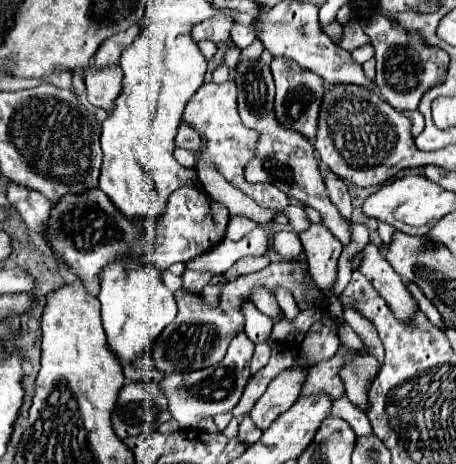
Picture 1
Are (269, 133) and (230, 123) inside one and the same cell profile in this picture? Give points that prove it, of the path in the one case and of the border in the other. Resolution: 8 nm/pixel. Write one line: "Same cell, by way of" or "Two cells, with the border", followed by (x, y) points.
Two cells, with the border (236, 84), (238, 86), (238, 111), (242, 123), (259, 134), (259, 143), (257, 148), (255, 148), (254, 160), (251, 160), (246, 165), (246, 168)

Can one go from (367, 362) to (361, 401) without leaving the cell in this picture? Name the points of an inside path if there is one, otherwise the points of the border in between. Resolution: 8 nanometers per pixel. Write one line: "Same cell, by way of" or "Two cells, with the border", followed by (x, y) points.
Same cell, by way of (361, 382)

